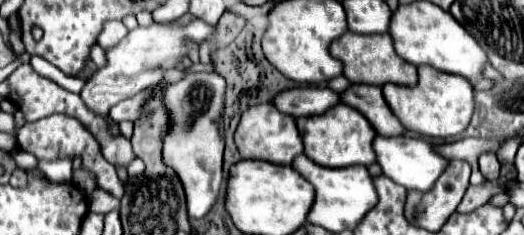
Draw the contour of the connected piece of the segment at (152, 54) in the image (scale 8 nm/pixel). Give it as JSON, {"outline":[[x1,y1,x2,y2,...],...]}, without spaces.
{"outline":[[195,19,187,27,167,27,167,25,153,23,149,27,135,27,135,29,131,29,127,33,127,37,121,39,115,47,105,49,107,65,101,67,101,69,97,69,85,81,85,87,81,89,79,97,83,99,85,107,89,107,91,111,95,111,95,115,101,115,109,123,109,131,113,131,113,135,119,135,117,123,113,123,109,119,109,109,113,105,117,105,119,101,133,97,141,89,159,83,165,69,175,69,177,65,181,65,181,57,187,55,187,49,183,45,183,41,187,37,193,39,199,45,203,39,207,39,207,35,211,31,213,31,213,27,207,25,201,19]]}

